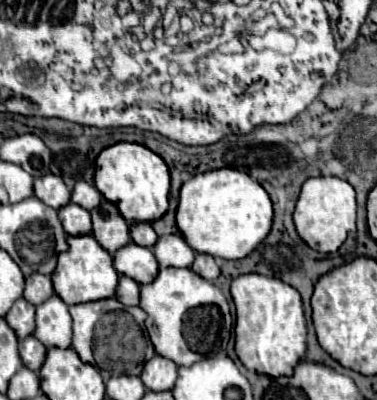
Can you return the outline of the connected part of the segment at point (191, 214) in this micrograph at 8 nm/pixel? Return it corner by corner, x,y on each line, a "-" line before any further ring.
214,169
194,175
180,189
176,225
196,253
220,259
242,259
268,235
272,201
260,183
236,169

